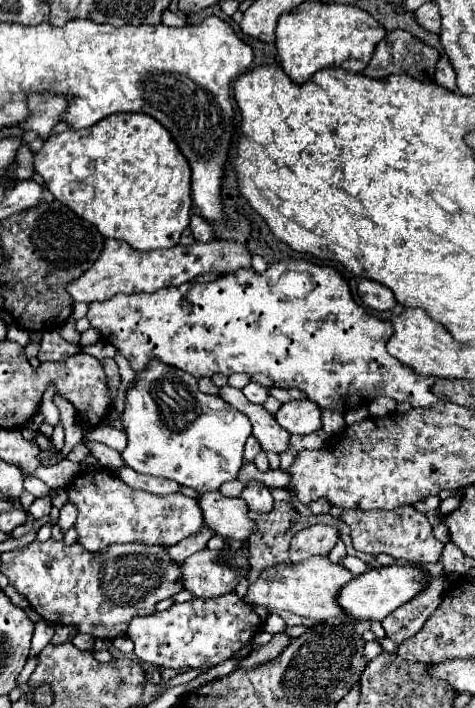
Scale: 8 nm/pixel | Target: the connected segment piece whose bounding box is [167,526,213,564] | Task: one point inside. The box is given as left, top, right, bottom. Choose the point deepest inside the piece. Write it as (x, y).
(183, 550)

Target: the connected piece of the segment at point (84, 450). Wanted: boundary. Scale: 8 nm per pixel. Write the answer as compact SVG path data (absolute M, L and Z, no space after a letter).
M79 442L79 444L67 454L67 458L73 460L73 462L83 462L87 456L91 456L91 450L89 450L83 442Z

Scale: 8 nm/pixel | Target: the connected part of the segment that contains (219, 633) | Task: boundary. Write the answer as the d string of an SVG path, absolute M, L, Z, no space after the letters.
M231 592L221 598L193 598L183 604L173 604L165 612L133 618L127 636L133 640L135 654L139 656L139 660L179 670L179 668L201 668L201 666L221 664L233 658L259 630L261 630L261 618L255 614L255 610L249 604L245 604L235 592Z

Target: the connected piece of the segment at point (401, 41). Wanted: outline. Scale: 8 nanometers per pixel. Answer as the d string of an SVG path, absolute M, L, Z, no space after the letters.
M391 30L375 48L369 66L363 70L365 76L369 78L387 78L391 74L407 74L413 76L421 82L433 82L435 80L435 66L439 62L439 52L427 44L423 44L421 40L417 40L415 36L411 36L405 30Z

